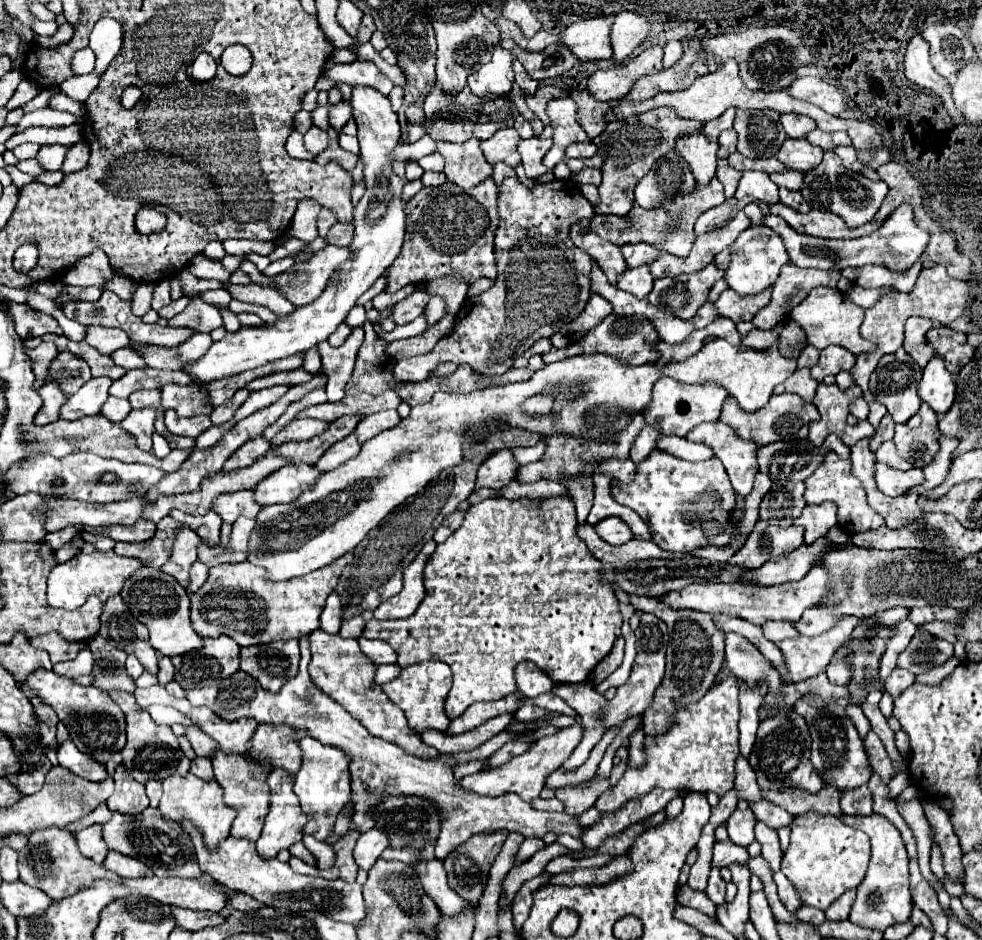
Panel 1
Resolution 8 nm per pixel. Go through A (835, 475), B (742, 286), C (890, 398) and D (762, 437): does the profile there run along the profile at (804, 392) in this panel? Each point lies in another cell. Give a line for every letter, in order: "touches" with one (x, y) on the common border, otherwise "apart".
A: apart
B: apart
C: apart
D: touches (794, 394)

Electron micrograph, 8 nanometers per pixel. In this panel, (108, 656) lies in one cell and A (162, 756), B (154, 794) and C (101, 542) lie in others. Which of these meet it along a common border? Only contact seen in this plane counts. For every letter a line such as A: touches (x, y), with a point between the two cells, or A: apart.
A: touches (120, 690)
B: apart
C: apart

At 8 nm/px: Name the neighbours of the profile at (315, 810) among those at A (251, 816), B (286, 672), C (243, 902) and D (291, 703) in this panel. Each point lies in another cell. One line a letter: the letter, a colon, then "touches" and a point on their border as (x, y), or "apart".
A: apart
B: apart
C: apart
D: touches (341, 751)

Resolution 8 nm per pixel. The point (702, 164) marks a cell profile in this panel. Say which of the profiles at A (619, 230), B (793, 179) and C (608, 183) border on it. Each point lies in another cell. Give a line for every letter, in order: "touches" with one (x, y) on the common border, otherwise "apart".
A: touches (706, 185)
B: apart
C: touches (685, 134)

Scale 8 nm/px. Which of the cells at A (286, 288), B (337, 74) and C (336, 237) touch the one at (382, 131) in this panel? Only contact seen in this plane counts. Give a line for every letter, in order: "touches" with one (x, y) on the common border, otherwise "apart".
A: touches (314, 299)
B: touches (372, 88)
C: touches (353, 233)

